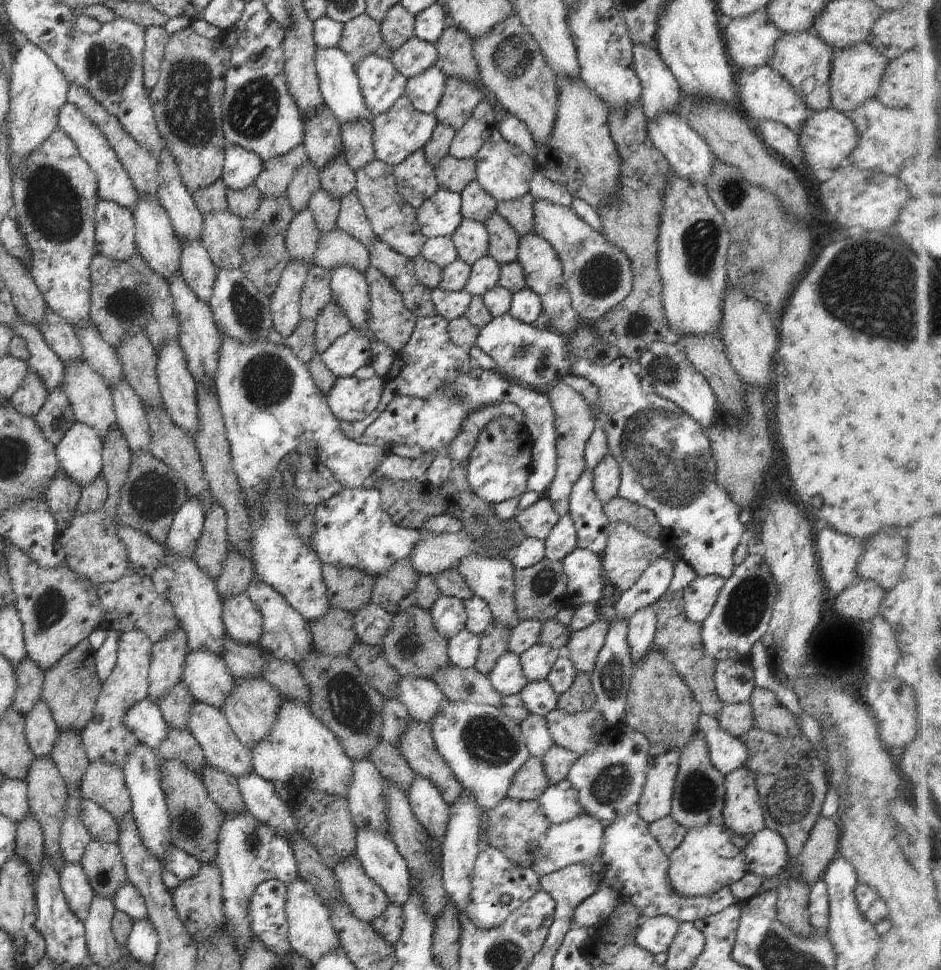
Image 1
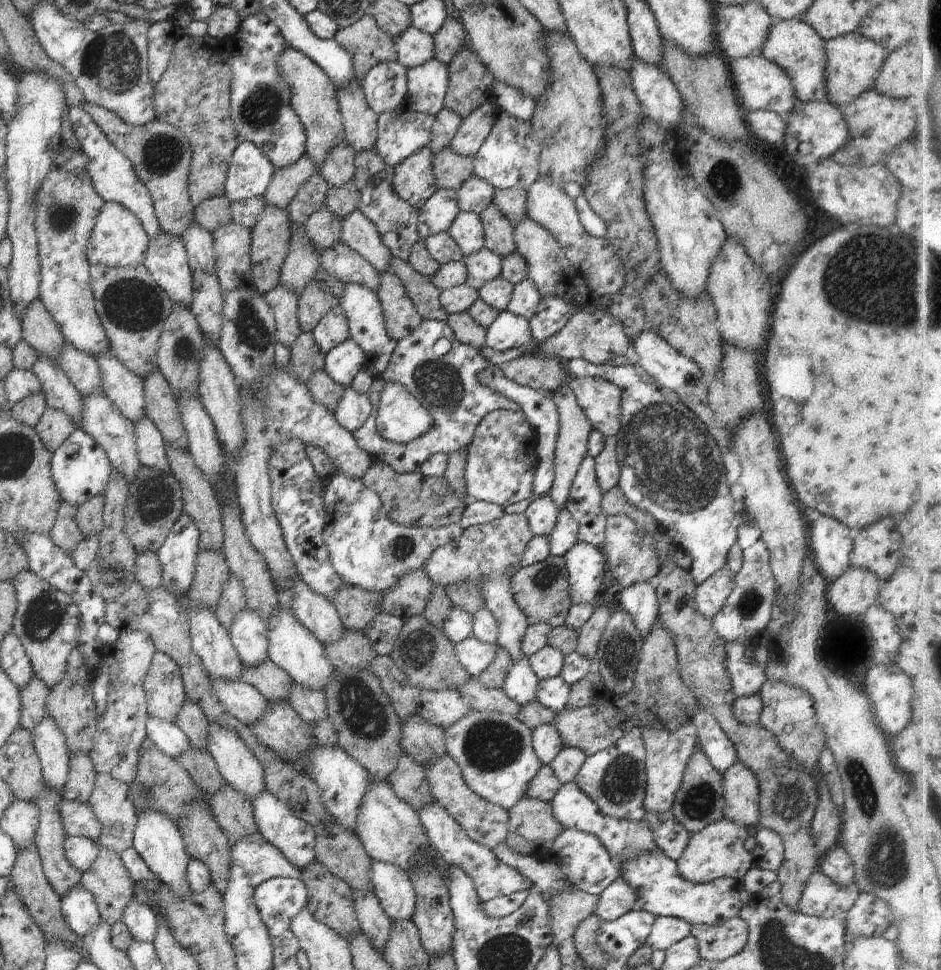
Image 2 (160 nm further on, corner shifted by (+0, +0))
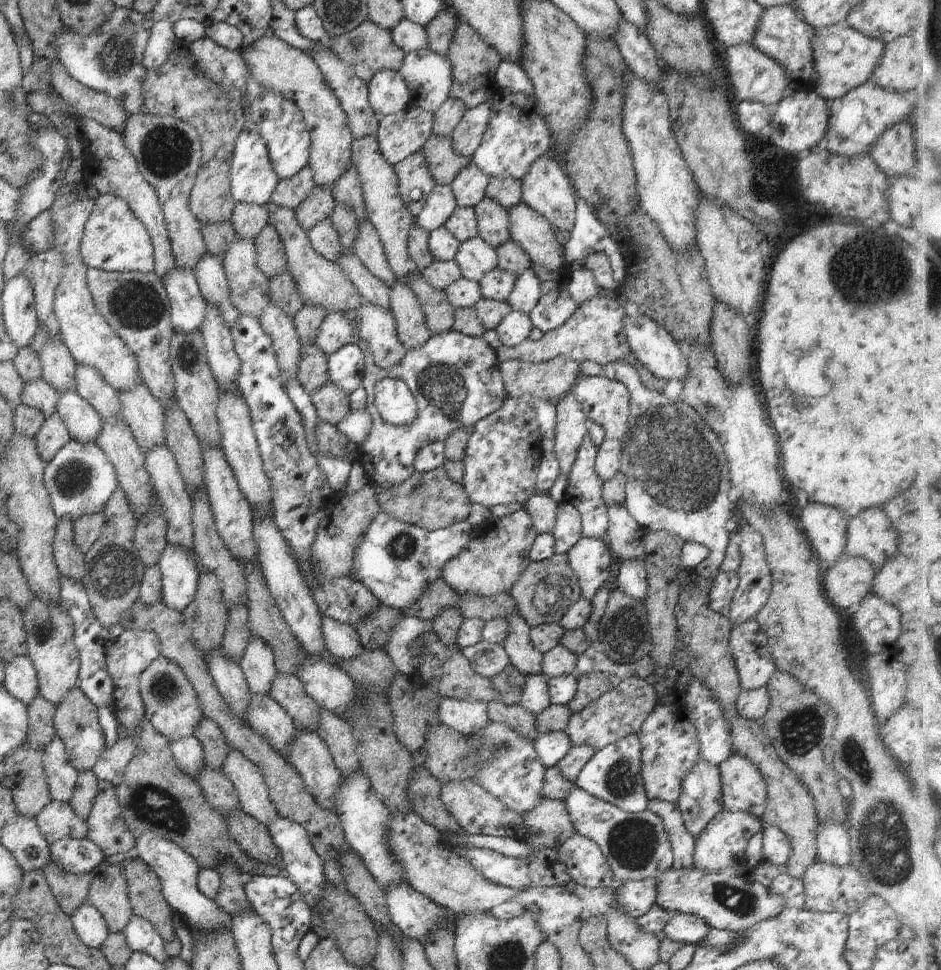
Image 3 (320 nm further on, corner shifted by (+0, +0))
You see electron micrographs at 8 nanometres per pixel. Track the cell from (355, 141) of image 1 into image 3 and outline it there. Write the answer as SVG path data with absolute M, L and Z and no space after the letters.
M318 42L317 47L306 52L318 65L322 76L324 77L326 86L331 88L331 91L336 95L344 114L347 116L347 123L350 127L353 138L362 138L368 135L376 134L379 127L379 117L369 103L367 93L367 83L360 80L360 77L353 71L351 66L348 66L341 58L338 58L327 46Z

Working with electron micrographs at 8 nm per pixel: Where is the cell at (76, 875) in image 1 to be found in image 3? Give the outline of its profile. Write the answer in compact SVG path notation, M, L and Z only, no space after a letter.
M86 902L70 916L78 938L90 948L99 949L109 937L109 930L99 910Z

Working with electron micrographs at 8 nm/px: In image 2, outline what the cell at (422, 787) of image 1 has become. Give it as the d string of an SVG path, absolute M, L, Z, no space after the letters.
M438 802L425 805L418 811L420 822L424 827L426 836L437 853L449 865L460 867L474 883L477 895L482 902L496 897L511 895L518 891L528 891L534 884L529 881L520 871L497 860L494 853L485 846L474 842L464 832L464 829L446 812L446 809Z

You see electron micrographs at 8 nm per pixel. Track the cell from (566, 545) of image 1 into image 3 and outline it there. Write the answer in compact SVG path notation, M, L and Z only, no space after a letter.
M566 500L558 505L555 527L551 533L554 535L555 552L558 554L567 554L583 536L580 513Z

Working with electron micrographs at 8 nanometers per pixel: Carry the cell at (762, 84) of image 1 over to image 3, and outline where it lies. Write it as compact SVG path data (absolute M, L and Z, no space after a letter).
M742 43L727 47L726 59L726 84L732 86L738 102L752 101L767 106L776 106L780 100L786 97L786 86L790 82L788 74L783 66L780 66L772 57L764 54L754 45Z

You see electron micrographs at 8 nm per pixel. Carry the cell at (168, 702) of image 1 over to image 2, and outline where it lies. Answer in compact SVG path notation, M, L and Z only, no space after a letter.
M186 699L181 711L176 715L174 724L189 736L191 746L206 749L209 745L209 720L204 711L190 699Z

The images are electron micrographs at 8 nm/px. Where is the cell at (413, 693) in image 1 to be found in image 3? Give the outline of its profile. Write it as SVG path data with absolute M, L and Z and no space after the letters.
M442 697L437 713L441 724L448 725L465 737L477 733L491 721L487 711L487 703L484 701Z

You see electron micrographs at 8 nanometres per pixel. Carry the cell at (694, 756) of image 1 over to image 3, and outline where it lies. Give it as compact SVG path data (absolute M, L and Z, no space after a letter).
M702 758L687 774L677 807L685 827L694 838L719 812L723 811L721 784L719 768Z

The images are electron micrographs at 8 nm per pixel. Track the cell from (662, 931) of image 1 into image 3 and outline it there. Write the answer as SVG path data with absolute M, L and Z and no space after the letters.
M676 913L664 927L662 936L666 936L677 943L697 946L708 936L711 930L711 926L700 917Z

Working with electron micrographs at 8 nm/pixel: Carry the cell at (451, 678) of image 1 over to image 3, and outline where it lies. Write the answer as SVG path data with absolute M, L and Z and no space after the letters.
M492 701L487 703L487 711L492 721L507 724L529 741L534 742L538 736L536 715L520 704L507 705L502 701Z

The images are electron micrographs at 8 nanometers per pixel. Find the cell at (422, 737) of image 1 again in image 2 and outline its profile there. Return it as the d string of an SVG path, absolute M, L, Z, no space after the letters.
M446 754L440 759L426 762L424 768L426 778L429 780L431 795L464 829L468 838L490 850L505 840L509 821L508 811L472 792L472 789L464 782L460 767L452 757Z

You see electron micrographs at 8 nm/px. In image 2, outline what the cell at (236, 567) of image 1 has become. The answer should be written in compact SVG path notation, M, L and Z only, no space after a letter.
M229 575L229 581L223 584L223 591L215 608L215 615L220 624L228 631L235 615L247 608L244 587L236 575Z

